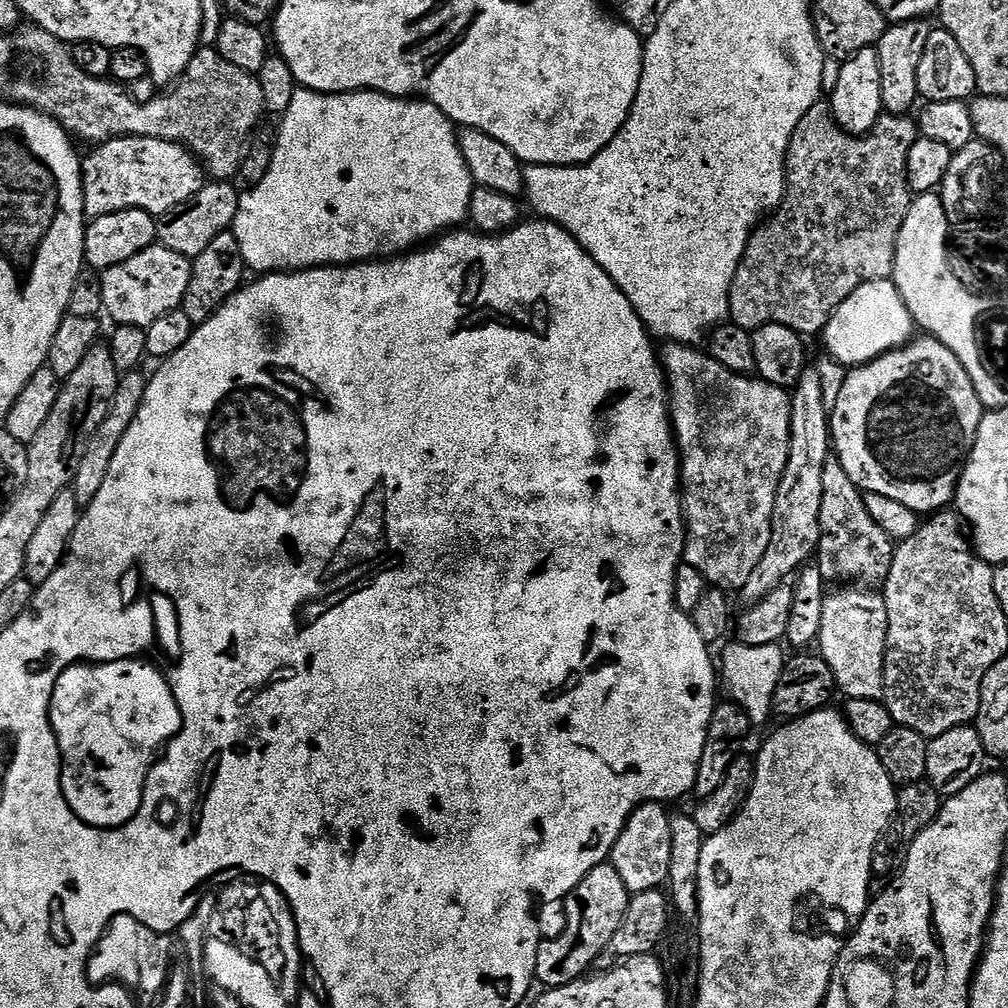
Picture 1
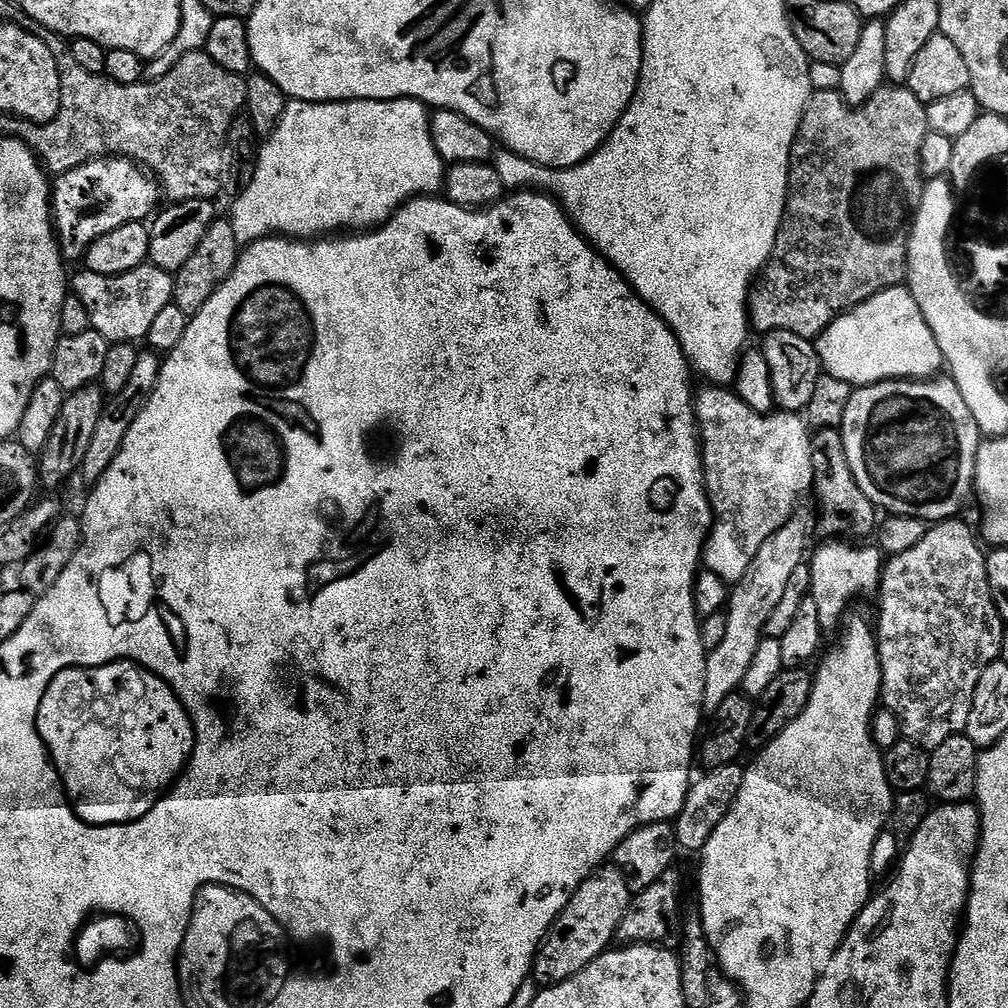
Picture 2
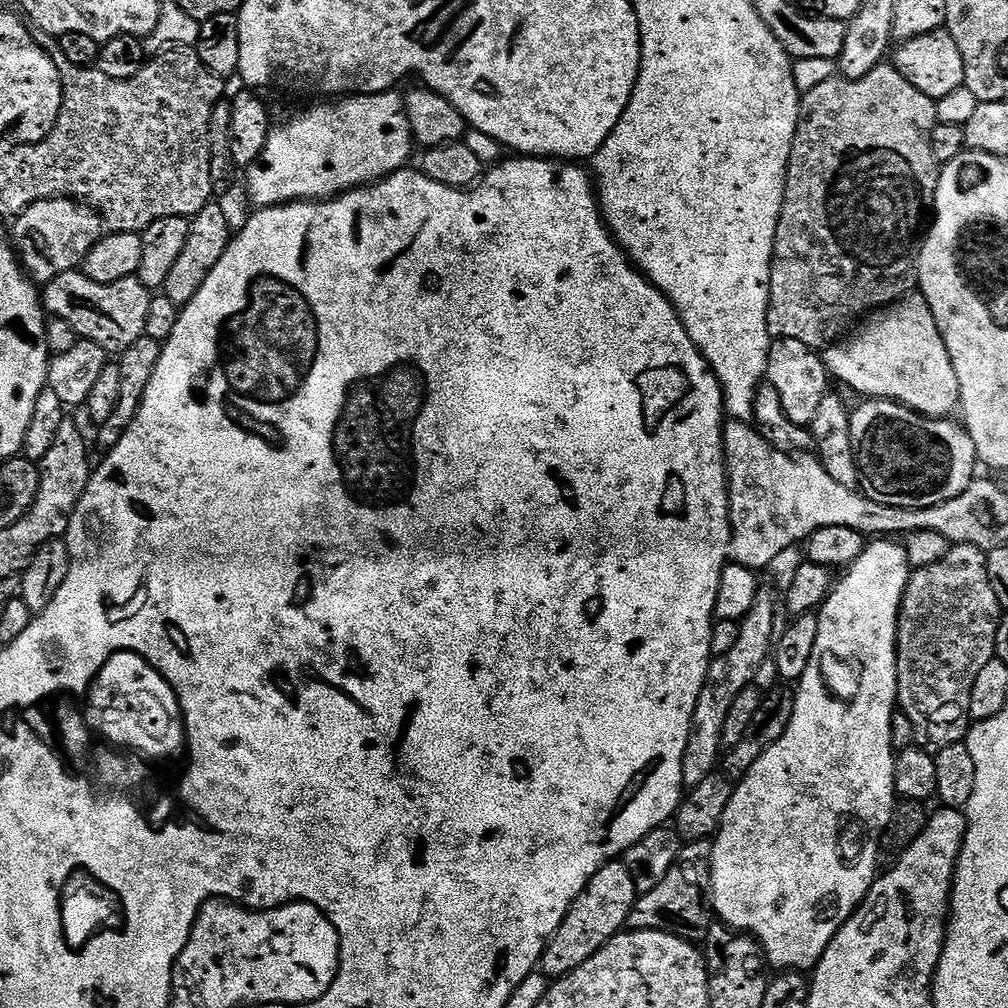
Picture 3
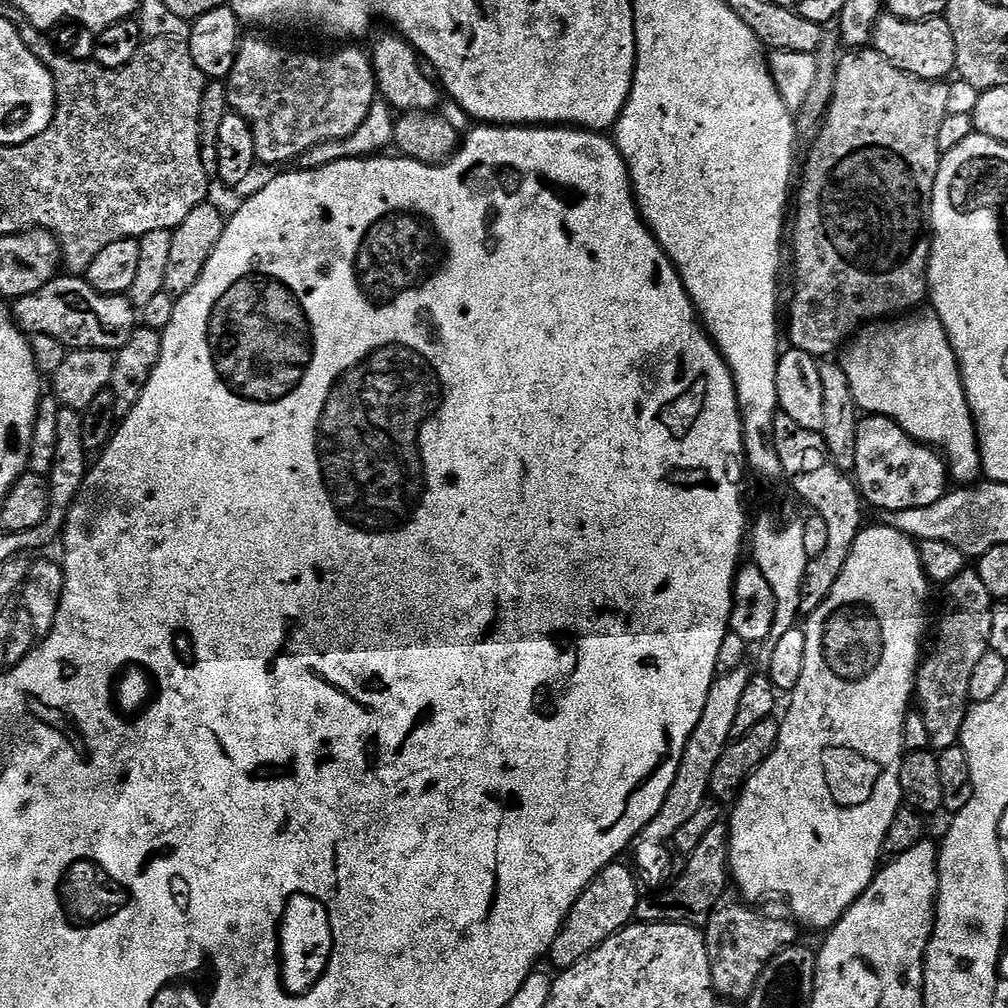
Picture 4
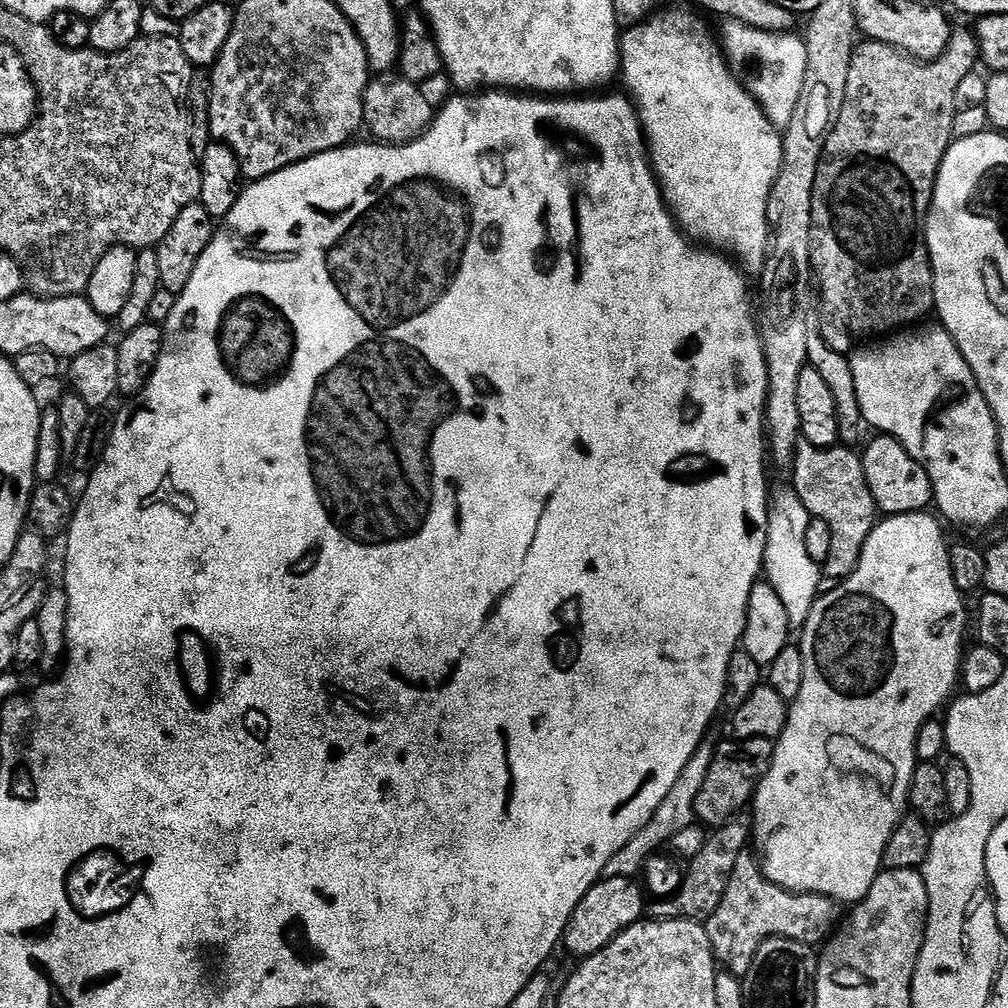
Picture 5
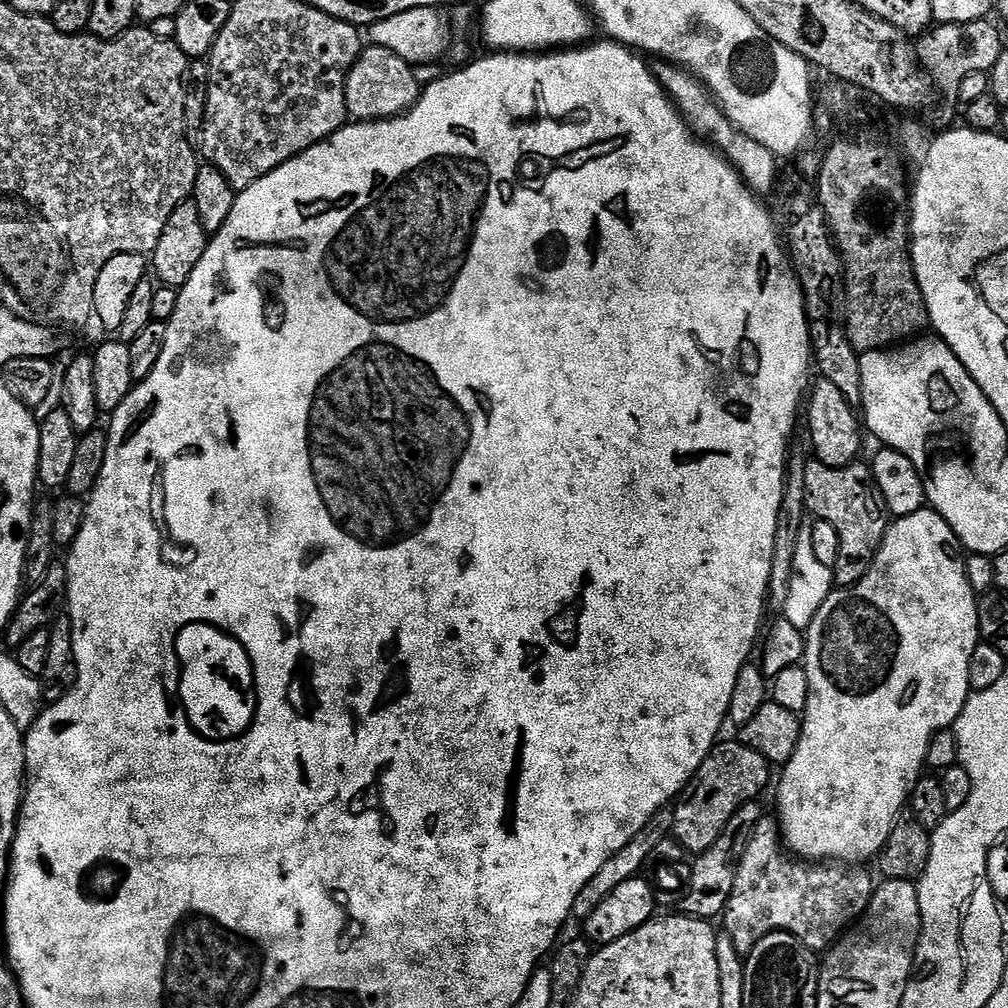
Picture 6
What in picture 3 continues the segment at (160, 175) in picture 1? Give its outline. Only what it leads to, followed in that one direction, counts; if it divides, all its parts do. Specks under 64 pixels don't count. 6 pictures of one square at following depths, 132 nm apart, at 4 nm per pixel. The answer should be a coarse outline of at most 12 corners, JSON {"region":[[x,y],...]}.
{"region":[[39,200],[10,239],[37,285],[77,271],[105,235],[95,207]]}

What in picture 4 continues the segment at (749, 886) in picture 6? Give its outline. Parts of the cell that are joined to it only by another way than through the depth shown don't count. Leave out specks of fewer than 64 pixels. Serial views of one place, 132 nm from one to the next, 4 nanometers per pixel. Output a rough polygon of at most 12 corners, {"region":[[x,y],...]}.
{"region":[[725,895],[703,929],[717,997],[747,1002],[797,925]]}

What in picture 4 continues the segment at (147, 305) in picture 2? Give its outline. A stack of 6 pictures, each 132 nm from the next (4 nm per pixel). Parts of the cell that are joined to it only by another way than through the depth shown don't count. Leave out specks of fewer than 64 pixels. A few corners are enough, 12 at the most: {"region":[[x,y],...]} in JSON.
{"region":[[60,274],[10,311],[21,332],[69,350],[122,347],[138,326],[127,295]]}

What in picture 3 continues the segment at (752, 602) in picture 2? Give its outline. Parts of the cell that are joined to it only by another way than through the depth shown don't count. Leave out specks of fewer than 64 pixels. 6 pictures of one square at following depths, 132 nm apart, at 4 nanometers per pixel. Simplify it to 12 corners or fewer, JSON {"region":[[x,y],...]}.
{"region":[[756,593],[738,642],[708,667],[682,762],[685,789],[722,760],[734,698],[774,652],[776,596]]}

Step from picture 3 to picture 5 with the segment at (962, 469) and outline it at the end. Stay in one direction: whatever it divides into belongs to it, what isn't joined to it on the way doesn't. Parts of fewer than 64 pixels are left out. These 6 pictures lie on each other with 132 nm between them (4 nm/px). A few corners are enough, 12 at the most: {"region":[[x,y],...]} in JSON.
{"region":[[892,436],[863,445],[870,494],[888,516],[933,503],[926,470]]}

